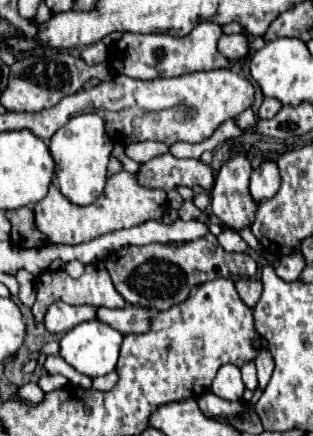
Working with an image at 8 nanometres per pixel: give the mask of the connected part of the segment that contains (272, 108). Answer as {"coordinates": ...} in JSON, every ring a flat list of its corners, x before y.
{"coordinates":[[264,99,262,107,260,107,260,111,258,111,258,117,260,117,260,119,272,119,272,117,278,113,280,107,282,107,282,103,280,103,278,99]]}

